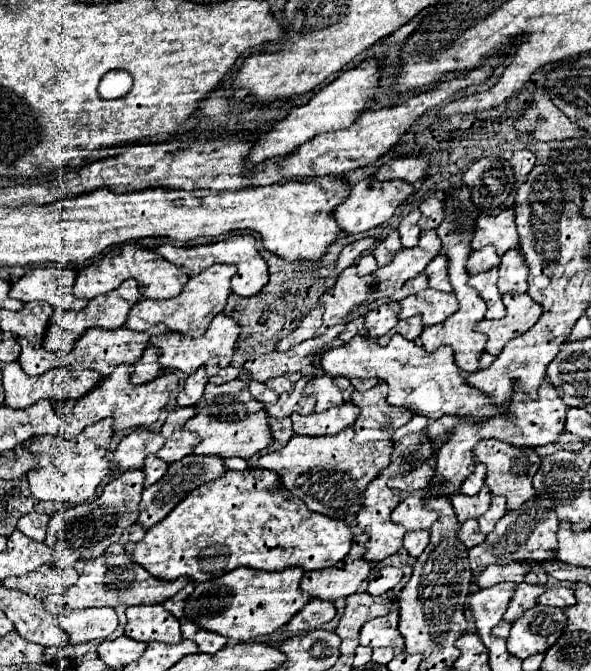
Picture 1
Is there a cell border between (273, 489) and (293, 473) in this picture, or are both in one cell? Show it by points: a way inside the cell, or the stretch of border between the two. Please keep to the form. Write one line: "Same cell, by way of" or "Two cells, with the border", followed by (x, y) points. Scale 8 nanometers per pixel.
Two cells, with the border (257, 466), (274, 472), (281, 479), (283, 486), (296, 499), (302, 500), (309, 510), (329, 518), (334, 518), (335, 520), (346, 521)

